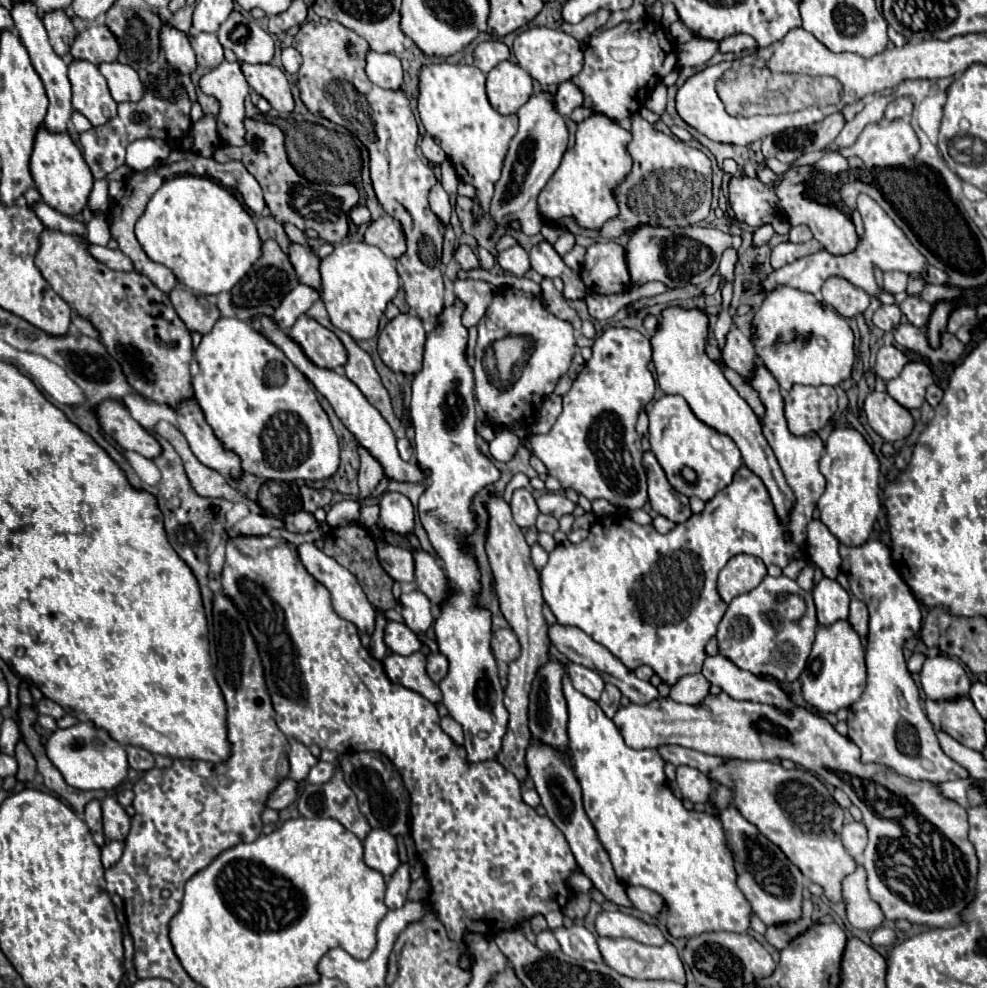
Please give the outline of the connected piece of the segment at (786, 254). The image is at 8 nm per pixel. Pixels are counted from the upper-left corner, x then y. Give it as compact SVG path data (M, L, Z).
M812 239L812 241L806 241L804 245L794 245L794 243L780 243L778 247L774 247L772 249L772 257L770 257L770 263L772 263L772 267L776 269L780 269L782 265L786 265L786 263L792 263L792 261L796 261L796 259L800 259L800 257L806 257L806 255L810 255L812 253L812 247L818 247L818 241L816 239Z

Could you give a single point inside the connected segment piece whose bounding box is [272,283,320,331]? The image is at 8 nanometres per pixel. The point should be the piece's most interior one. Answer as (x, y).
(299, 300)

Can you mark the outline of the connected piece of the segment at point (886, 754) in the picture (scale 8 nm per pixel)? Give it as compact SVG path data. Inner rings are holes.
M868 541L860 547L840 545L842 571L850 581L856 599L864 601L870 613L870 633L866 645L868 685L862 697L848 707L848 739L862 751L862 763L886 765L908 779L950 781L966 779L968 771L952 761L938 745L934 727L922 707L920 691L906 669L902 645L920 631L920 605L908 585L892 567L890 549L880 541Z

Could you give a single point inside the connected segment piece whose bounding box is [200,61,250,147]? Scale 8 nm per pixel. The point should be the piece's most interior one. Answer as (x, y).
(227, 83)

